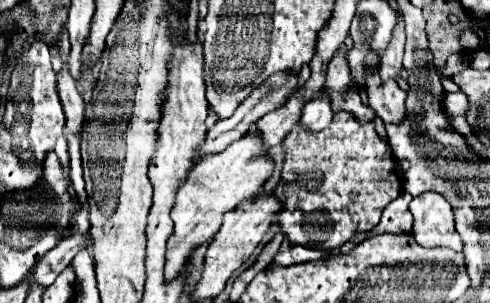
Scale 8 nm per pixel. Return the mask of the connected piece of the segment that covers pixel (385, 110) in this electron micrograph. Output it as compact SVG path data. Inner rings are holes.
M377 68L367 70L365 88L369 96L369 106L377 112L383 122L399 122L405 112L405 92L395 80L381 82Z

